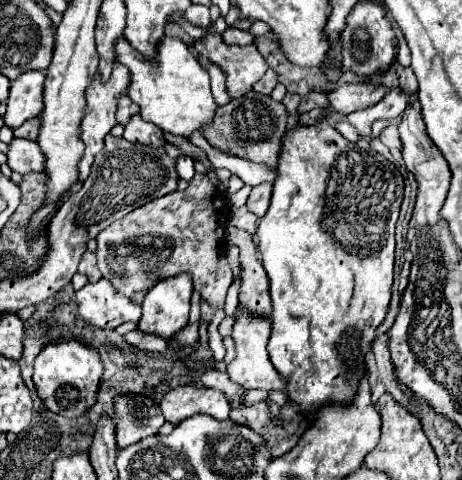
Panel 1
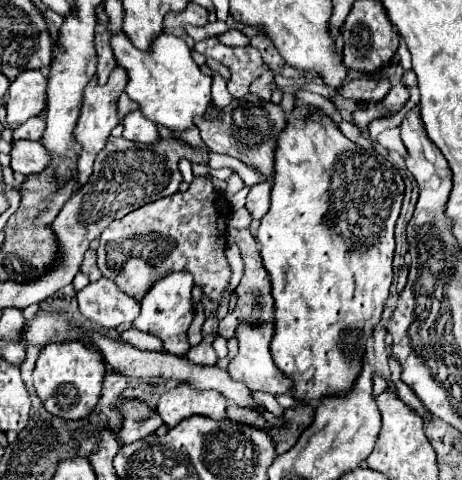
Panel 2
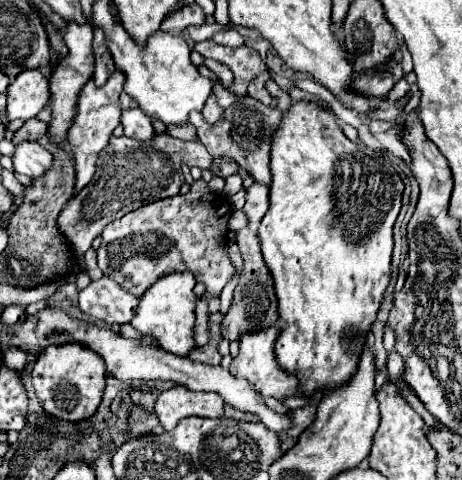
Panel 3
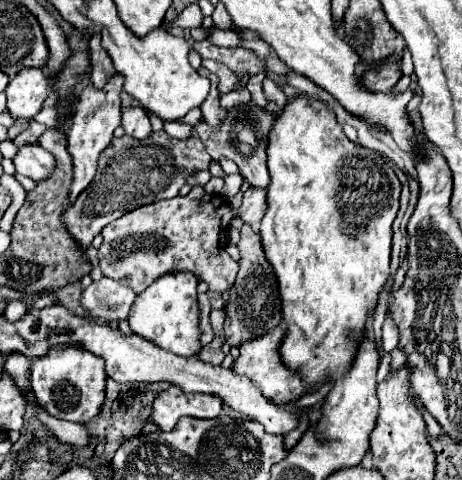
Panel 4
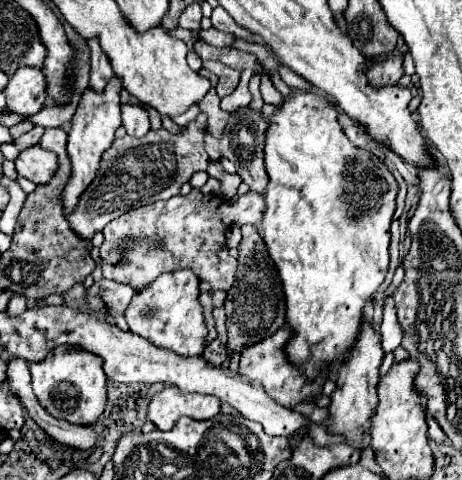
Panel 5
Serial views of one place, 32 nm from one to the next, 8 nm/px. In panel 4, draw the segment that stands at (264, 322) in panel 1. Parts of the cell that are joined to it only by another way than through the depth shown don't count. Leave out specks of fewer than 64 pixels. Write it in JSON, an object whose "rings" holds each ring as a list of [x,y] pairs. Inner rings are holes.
{"rings":[[[284,326],[274,328],[272,332],[268,332],[266,336],[260,336],[256,340],[246,340],[246,344],[240,344],[240,356],[234,360],[232,370],[240,376],[248,376],[262,392],[264,396],[272,398],[278,404],[290,404],[296,398],[300,398],[302,394],[306,394],[306,388],[302,386],[302,380],[296,372],[288,370],[278,356],[278,344],[284,336]]]}

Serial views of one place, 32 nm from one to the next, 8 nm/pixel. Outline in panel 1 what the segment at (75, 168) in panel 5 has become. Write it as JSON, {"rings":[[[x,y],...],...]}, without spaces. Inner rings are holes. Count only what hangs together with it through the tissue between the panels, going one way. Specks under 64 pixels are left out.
{"rings":[[[118,60],[114,62],[114,70],[112,70],[112,76],[102,82],[100,80],[100,74],[94,76],[92,84],[88,86],[86,90],[86,102],[88,102],[88,108],[84,112],[84,118],[82,118],[82,138],[86,142],[86,150],[84,150],[84,156],[82,156],[82,162],[80,162],[80,180],[86,180],[86,176],[90,174],[90,166],[92,166],[92,160],[94,156],[104,148],[104,136],[112,130],[112,126],[116,124],[116,110],[118,110],[118,100],[122,96],[128,94],[128,84],[130,84],[130,74],[128,74],[128,68],[124,68],[124,64],[120,64]]]}

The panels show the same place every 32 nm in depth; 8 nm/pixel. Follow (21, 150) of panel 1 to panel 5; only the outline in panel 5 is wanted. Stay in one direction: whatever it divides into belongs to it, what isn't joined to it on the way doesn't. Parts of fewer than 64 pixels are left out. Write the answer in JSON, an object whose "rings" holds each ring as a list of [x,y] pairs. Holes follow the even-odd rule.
{"rings":[[[30,146],[18,154],[16,172],[34,184],[46,184],[52,174],[58,170],[58,158],[54,152],[44,150],[42,146]]]}

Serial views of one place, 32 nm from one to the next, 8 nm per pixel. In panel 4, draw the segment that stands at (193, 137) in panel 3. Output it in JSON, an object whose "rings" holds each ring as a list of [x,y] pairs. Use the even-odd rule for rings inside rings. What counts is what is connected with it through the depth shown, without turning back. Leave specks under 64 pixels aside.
{"rings":[[[164,122],[164,130],[174,138],[185,139],[190,135],[192,126],[179,122]]]}

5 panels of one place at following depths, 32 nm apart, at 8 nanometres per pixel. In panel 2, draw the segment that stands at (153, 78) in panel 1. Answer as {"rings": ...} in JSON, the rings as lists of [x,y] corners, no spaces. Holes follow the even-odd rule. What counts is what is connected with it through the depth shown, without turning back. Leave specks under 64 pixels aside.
{"rings":[[[118,32],[112,38],[112,50],[118,66],[124,66],[128,72],[126,94],[130,96],[130,100],[138,102],[140,112],[148,120],[168,128],[170,132],[186,132],[196,126],[194,124],[196,116],[206,118],[206,112],[212,106],[210,96],[212,78],[206,76],[200,70],[200,66],[192,60],[190,48],[182,38],[160,34],[152,42],[150,52],[140,52],[138,48],[132,46],[132,42],[124,32]]]}

